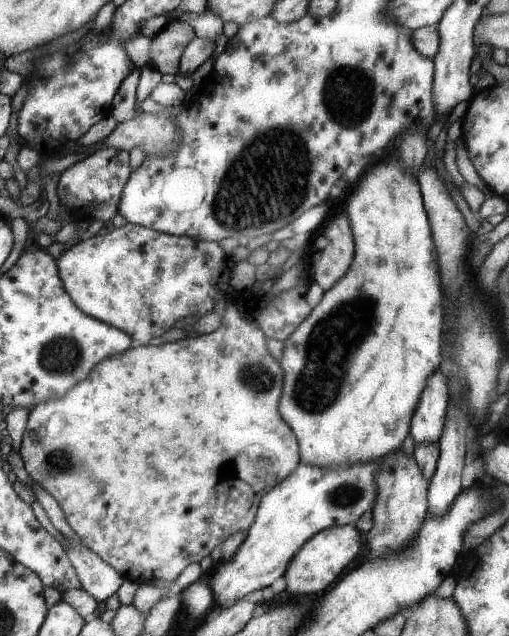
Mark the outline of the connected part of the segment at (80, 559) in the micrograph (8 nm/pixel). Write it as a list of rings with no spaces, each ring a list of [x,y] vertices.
[[[65,539],[68,545],[65,554],[72,564],[72,568],[79,578],[80,589],[87,595],[90,595],[98,603],[104,602],[110,595],[114,594],[122,584],[123,578],[113,569],[108,566],[99,556],[96,556],[91,550],[88,550],[83,544],[75,544]]]

